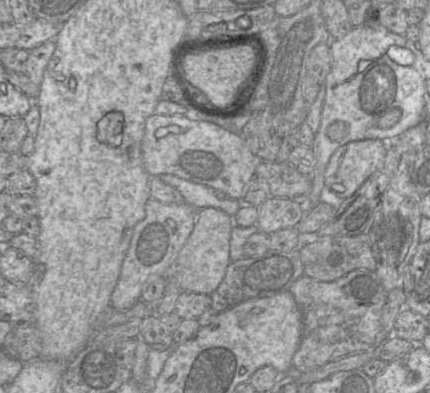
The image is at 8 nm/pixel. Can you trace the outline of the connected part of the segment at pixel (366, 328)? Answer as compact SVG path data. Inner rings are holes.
M356 269L333 282L303 275L290 286L289 291L303 316L301 342L292 358L292 370L310 372L350 354L373 349L388 298L375 271Z

